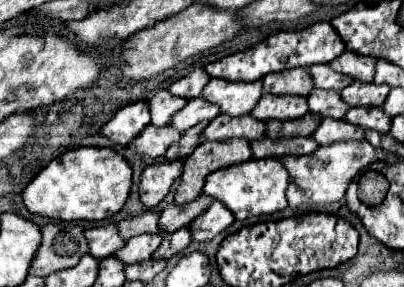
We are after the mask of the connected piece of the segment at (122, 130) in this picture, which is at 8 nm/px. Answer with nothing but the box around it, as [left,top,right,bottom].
[102,102,150,146]

